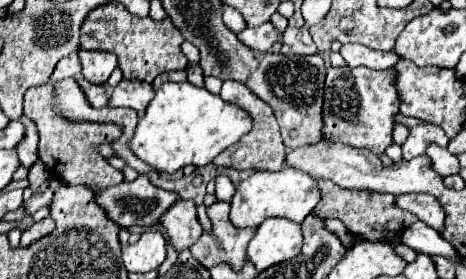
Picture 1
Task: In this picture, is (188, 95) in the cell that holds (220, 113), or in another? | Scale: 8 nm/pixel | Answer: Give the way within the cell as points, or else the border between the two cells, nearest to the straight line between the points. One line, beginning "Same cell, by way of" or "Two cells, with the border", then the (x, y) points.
Same cell, by way of (207, 97)

